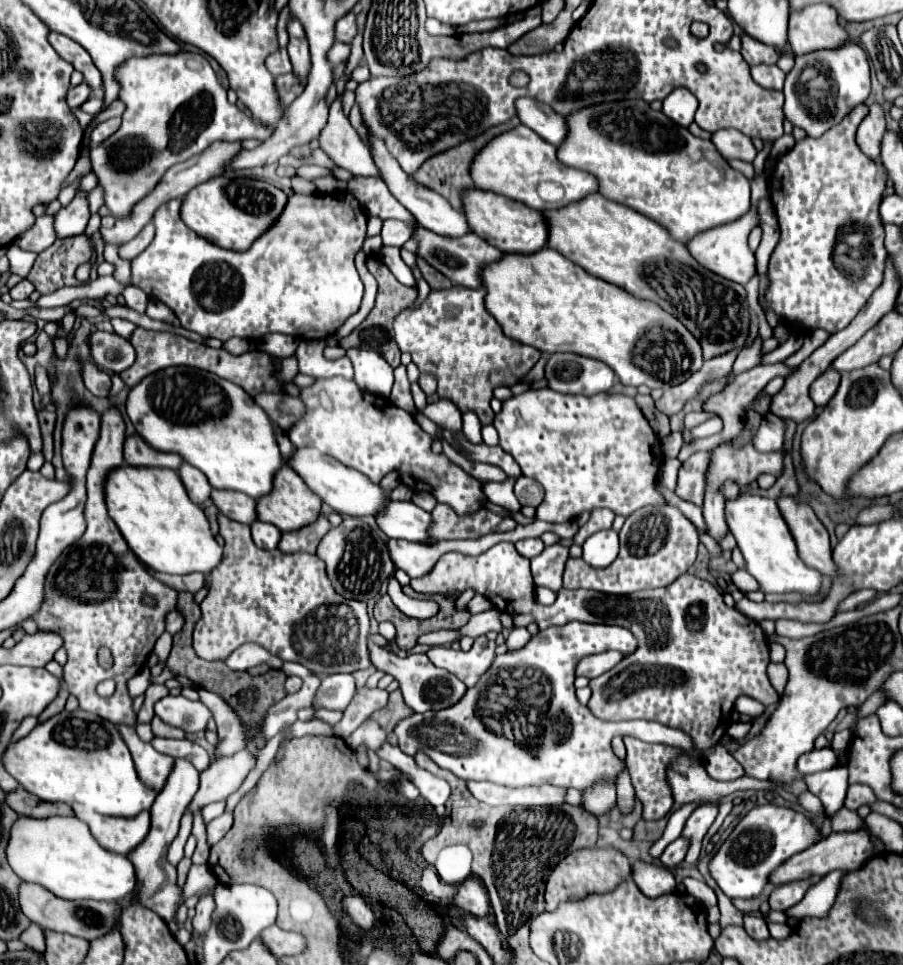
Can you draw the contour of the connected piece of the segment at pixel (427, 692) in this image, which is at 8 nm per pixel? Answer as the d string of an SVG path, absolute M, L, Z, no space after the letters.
M369 640L369 660L375 668L379 668L379 670L383 670L383 672L387 672L399 680L403 698L405 698L407 706L411 706L415 712L443 710L447 706L453 706L467 690L467 686L457 676L431 664L431 660L425 654L411 654L407 658L399 658L393 652L389 652L381 646L377 646L373 640Z

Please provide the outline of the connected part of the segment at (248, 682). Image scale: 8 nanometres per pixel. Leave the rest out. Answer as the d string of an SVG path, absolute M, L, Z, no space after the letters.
M179 592L179 596L177 596L177 612L183 612L185 614L185 626L173 636L173 650L171 650L171 654L167 658L167 666L173 672L179 672L179 674L195 680L197 686L219 694L237 712L239 720L243 722L243 726L247 730L247 750L257 758L259 756L259 750L265 746L263 736L261 736L261 722L265 718L267 708L287 696L287 692L285 692L285 678L287 676L281 670L269 670L263 676L249 676L247 672L231 670L225 662L207 662L207 660L201 660L193 652L193 648L191 648L193 626L195 626L195 622L201 616L199 604L193 600L193 594L191 592Z

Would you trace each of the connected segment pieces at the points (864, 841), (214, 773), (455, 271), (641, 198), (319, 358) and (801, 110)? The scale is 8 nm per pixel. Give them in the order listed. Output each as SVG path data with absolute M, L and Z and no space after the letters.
M857 830L857 832L835 832L829 838L821 840L821 846L811 846L799 854L795 854L793 858L789 858L787 862L783 862L771 876L769 882L771 884L785 884L785 882L795 882L795 880L805 880L813 874L817 876L825 876L833 870L845 870L845 872L853 872L857 868L861 868L869 858L873 858L875 850L873 850L873 840L871 834L867 830Z
M241 750L231 758L213 760L207 770L199 776L199 790L189 804L189 812L195 814L211 802L225 802L233 792L239 790L249 770L255 766L255 758Z
M417 224L413 228L411 238L417 242L417 256L419 258L423 258L429 266L439 270L443 276L447 276L453 284L461 284L467 288L479 288L481 286L481 278L479 278L481 266L489 264L493 260L499 260L499 256L501 256L501 250L495 250L491 244L483 242L473 232L467 232L461 238L447 238L447 236L439 236L439 234Z
M633 98L633 100L617 100L617 102L601 102L601 104L593 104L593 106L587 106L587 108L581 108L573 114L567 114L565 116L565 122L567 122L567 136L563 140L563 144L557 148L557 158L559 162L563 162L565 166L571 166L571 168L579 168L579 170L585 170L589 174L593 174L599 182L599 192L609 198L609 200L615 200L619 204L625 204L629 208L633 208L635 212L651 218L653 222L661 224L675 240L679 242L687 242L689 238L693 238L695 234L703 232L703 230L709 230L709 228L715 228L715 226L721 226L721 224L727 224L727 222L733 222L735 218L741 218L747 210L749 210L749 180L735 168L729 166L729 162L715 150L715 146L711 146L711 140L701 140L697 136L693 136L687 128L675 124L671 118L667 118L663 112L657 112L653 108L649 108L649 104L641 98Z
M303 340L295 352L299 360L299 372L313 378L333 378L343 376L353 380L353 364L347 356L339 360L327 360L323 356L325 344L321 340Z
M849 44L839 50L819 50L795 58L793 70L785 78L785 118L807 132L811 138L819 138L829 128L837 126L855 106L863 104L871 92L871 68L867 54Z

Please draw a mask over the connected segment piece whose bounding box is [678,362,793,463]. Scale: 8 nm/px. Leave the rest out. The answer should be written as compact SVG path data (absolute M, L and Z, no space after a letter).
M771 364L771 366L755 366L755 368L751 368L751 370L747 370L747 372L743 372L743 374L739 374L723 392L719 392L719 394L715 394L715 396L711 396L705 404L703 404L703 410L711 410L711 412L717 412L719 416L721 416L721 420L723 420L723 430L719 432L719 434L715 434L715 436L710 436L704 439L696 439L689 445L694 445L694 447L686 447L684 446L678 455L678 459L683 463L685 460L693 454L693 452L698 452L701 450L712 450L718 446L723 446L723 444L729 444L731 440L735 440L737 436L739 436L739 432L743 430L743 426L745 426L745 410L747 410L747 406L757 398L757 394L763 390L763 386L771 380L771 378L775 378L775 376L789 376L793 370L791 368L787 368L785 364Z

